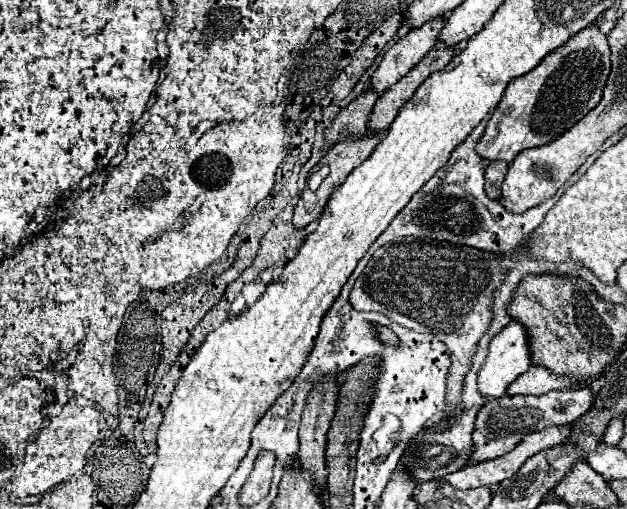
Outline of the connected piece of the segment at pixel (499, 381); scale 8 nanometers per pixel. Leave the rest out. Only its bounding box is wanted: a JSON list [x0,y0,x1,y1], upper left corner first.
[478,322,532,398]

